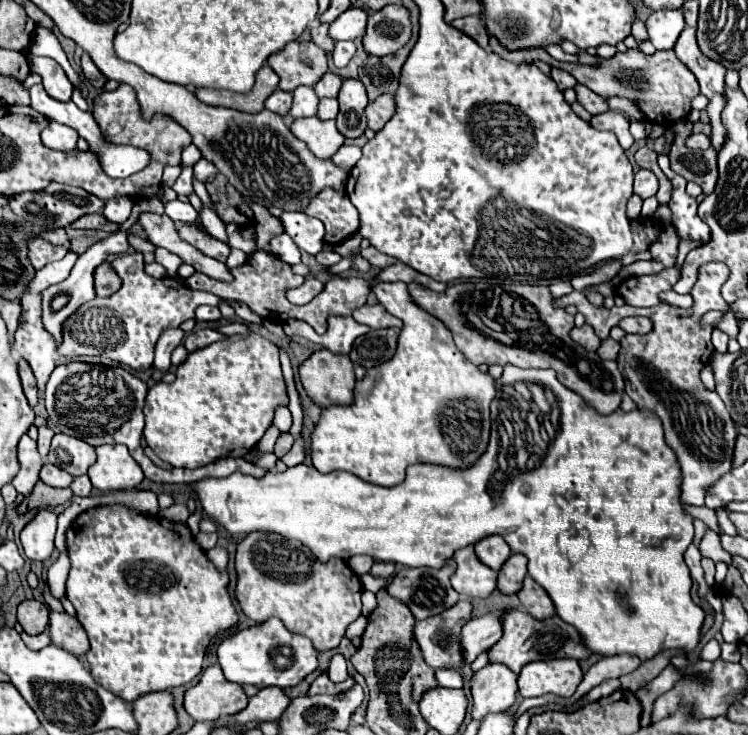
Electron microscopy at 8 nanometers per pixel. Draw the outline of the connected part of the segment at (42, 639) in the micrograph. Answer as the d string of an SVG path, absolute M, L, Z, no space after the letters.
M47 631L45 633L37 633L37 635L27 635L27 633L21 633L21 639L29 645L29 649L41 649L41 647L47 647Z

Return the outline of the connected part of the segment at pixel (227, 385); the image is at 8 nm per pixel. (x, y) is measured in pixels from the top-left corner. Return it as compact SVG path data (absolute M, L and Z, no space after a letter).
M251 333L249 337L239 337L239 335L233 335L229 339L223 339L223 341L217 341L217 343L211 343L203 349L197 349L193 353L189 353L189 357L177 367L177 379L167 385L167 383L155 383L149 393L147 393L147 399L145 399L145 431L143 431L143 437L147 441L147 445L155 451L155 455L163 461L167 461L169 465L173 467L185 467L185 469L197 469L197 467L203 467L207 463L213 463L217 459L223 459L223 457L245 457L257 443L259 439L263 437L265 429L271 425L273 421L273 411L277 405L287 405L287 389L285 389L285 381L283 381L283 375L281 375L281 365L279 365L279 349L267 341L265 337L257 335L257 333Z

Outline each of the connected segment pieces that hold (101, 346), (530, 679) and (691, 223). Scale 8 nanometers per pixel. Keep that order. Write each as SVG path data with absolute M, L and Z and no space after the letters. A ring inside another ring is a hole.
M141 253L123 255L111 261L113 271L121 277L123 285L107 299L95 297L83 305L75 317L67 319L67 325L63 329L63 343L59 347L59 353L63 357L73 359L79 355L105 355L135 371L145 371L153 365L153 349L163 331L179 327L183 321L193 319L197 305L219 305L223 301L221 297L207 291L187 289L187 285L183 285L179 279L153 279L145 275L143 265L145 263ZM101 307L107 307L103 309L107 313L91 317L91 313Z
M551 659L551 661L533 661L527 663L519 673L519 693L523 697L539 697L539 695L559 695L571 697L583 679L583 671L575 659Z
M663 153L659 155L659 167L673 185L669 209L671 209L671 223L673 223L679 239L709 243L711 231L709 231L707 223L701 221L697 215L697 201L685 193L685 185L687 185L685 177L675 175L675 171L669 167L667 155L663 155Z

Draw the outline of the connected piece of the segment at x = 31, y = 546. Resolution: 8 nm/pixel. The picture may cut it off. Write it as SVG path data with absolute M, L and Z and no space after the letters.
M41 509L21 531L21 545L23 545L23 551L25 555L31 559L31 561L45 561L51 557L55 545L53 545L53 539L55 539L55 531L57 531L57 515L53 511L47 511L47 509Z

